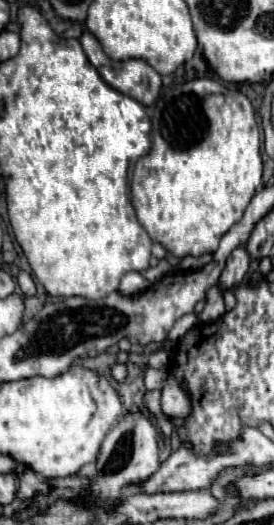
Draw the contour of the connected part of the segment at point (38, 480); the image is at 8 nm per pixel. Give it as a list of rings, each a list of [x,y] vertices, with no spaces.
[[[25,469],[19,477],[19,487],[21,487],[21,497],[29,499],[35,493],[49,493],[49,485],[45,483],[43,477],[35,475],[31,469]]]

